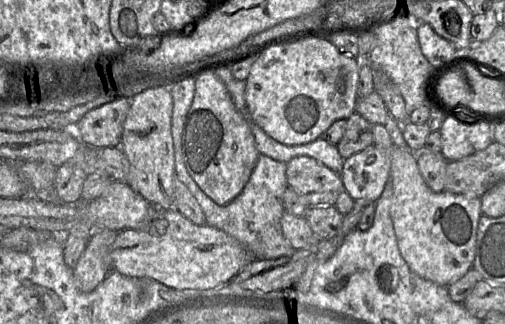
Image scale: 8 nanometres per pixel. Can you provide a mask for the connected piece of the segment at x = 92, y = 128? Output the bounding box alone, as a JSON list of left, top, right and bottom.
[71,96,130,148]

